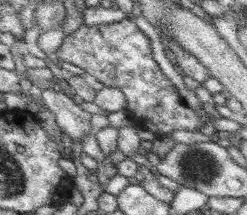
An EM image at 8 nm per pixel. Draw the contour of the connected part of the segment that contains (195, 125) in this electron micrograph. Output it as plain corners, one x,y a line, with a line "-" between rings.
133,18
92,26
83,23
76,31
65,35
57,60
78,65
86,73
94,75
104,87
122,91
130,115
140,123
138,127
144,127
154,135
170,136
173,131
198,132
204,124
210,126
214,122
215,118
202,109
193,111
185,105
177,89
152,58
150,40
136,26

